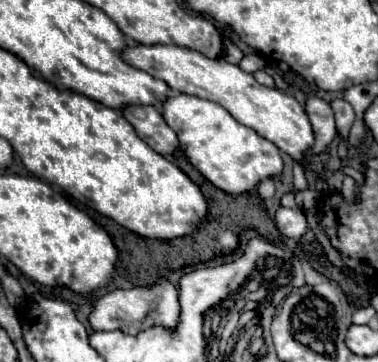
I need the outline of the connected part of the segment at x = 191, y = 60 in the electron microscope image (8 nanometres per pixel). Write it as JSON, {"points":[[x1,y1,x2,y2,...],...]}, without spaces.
{"points":[[134,43,122,51,122,59,128,65,146,71,152,77,166,81,168,87,178,93,188,93,188,95,196,95,196,97,220,103,238,123,252,127,258,135,272,141,280,151,288,153,296,163,302,161,304,151,314,143,308,117,294,97,288,97,280,93,278,89,260,85,250,73,242,71,238,65,224,61,222,57,208,59,200,51,178,47,178,45]]}

